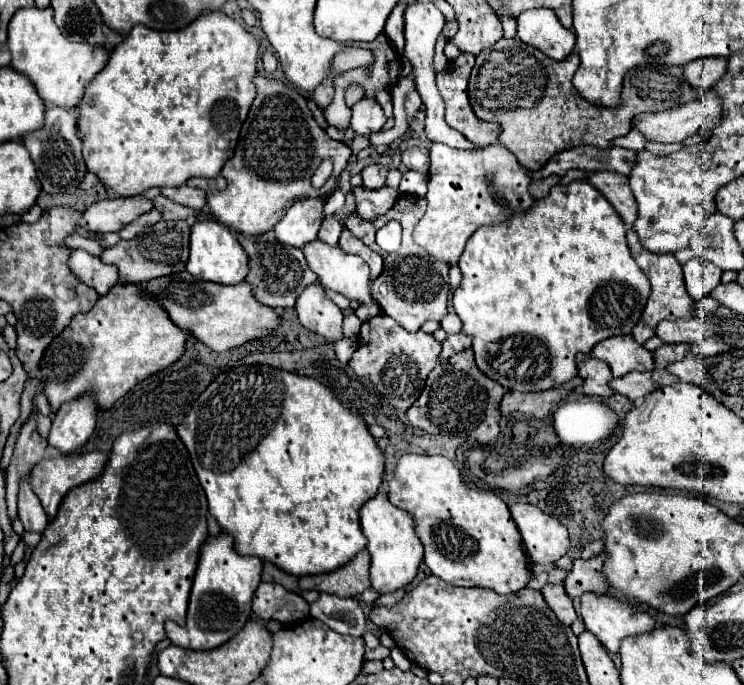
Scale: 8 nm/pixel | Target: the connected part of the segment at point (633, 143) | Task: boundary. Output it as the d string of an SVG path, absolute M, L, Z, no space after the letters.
M631 130L627 136L611 140L611 146L621 146L621 148L629 148L629 150L637 150L637 152L639 152L639 150L643 150L643 146L645 146L645 138L643 138L639 132Z

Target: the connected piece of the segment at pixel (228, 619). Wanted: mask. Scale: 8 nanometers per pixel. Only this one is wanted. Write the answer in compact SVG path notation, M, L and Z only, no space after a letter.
M221 532L219 536L207 536L201 546L199 564L189 596L187 624L179 626L171 620L165 624L165 634L173 646L187 650L213 650L231 636L235 636L251 616L253 594L261 582L263 560L257 556L241 556L235 552L233 536Z

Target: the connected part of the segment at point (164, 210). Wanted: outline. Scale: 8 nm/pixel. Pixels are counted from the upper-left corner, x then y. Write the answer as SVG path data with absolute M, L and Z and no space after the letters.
M157 196L157 198L155 198L155 208L163 214L163 220L187 220L187 218L191 218L191 216L209 218L207 212L199 212L199 210L181 206L181 204L165 198L165 196Z

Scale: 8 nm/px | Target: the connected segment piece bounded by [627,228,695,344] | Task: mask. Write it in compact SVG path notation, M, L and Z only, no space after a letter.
M633 228L627 232L627 240L629 240L629 248L631 248L631 254L633 254L635 262L639 264L639 268L651 280L651 296L647 300L647 306L643 310L641 320L633 328L633 338L639 344L643 344L645 340L649 340L655 334L655 326L661 320L677 320L677 318L689 318L689 316L693 316L691 308L695 308L695 302L693 302L693 298L689 296L687 288L685 288L681 264L677 262L677 258L673 254L653 254L653 252L645 250L643 244L639 242L639 238L637 238L637 232Z

